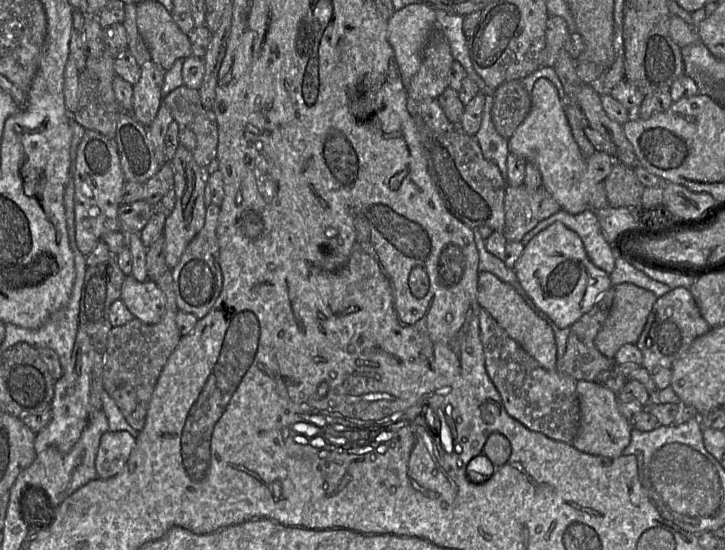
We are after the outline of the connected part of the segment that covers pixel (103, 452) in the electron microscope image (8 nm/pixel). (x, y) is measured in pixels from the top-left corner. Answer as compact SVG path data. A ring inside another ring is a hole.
M107 431L101 437L95 467L97 478L109 479L119 474L135 447L136 439L127 431Z

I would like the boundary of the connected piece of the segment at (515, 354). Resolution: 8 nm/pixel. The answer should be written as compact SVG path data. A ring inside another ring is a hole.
M480 307L480 339L486 372L499 392L506 412L529 430L550 439L572 443L580 421L577 380L540 366Z

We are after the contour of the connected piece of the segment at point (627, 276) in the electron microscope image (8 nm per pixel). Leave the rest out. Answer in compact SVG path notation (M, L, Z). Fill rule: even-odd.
M620 256L616 257L614 270L609 274L609 277L612 287L622 283L630 283L651 291L657 297L661 297L671 290L668 285L649 278Z

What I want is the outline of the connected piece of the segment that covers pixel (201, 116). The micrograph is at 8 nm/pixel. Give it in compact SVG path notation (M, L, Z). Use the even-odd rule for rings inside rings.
M182 85L163 98L163 105L178 124L179 146L190 151L200 167L213 168L217 156L218 126L213 111L202 105L199 90Z

